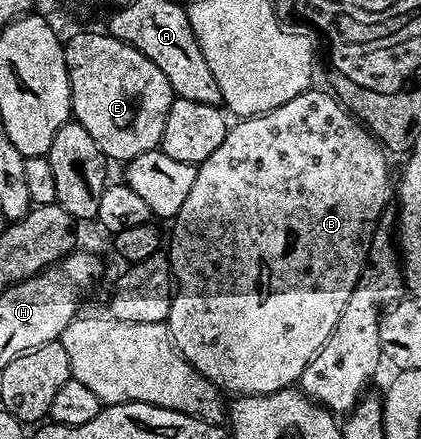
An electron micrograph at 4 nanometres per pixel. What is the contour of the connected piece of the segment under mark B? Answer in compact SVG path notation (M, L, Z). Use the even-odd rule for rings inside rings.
M315 90L303 91L293 97L293 101L285 101L285 105L263 115L243 117L232 122L225 133L225 141L221 141L221 145L209 153L204 163L198 164L189 197L183 199L181 209L175 214L175 232L169 235L169 258L175 288L167 314L167 330L176 349L185 357L185 361L189 361L189 365L193 365L195 371L203 374L220 392L232 391L235 397L272 395L298 384L305 369L314 361L317 353L321 353L325 341L329 341L333 329L337 329L337 321L341 321L341 313L345 313L345 305L349 305L349 297L353 297L353 289L367 266L371 236L384 218L383 210L387 202L393 199L393 181L391 185L391 171L387 168L389 155L383 144L329 92Z

